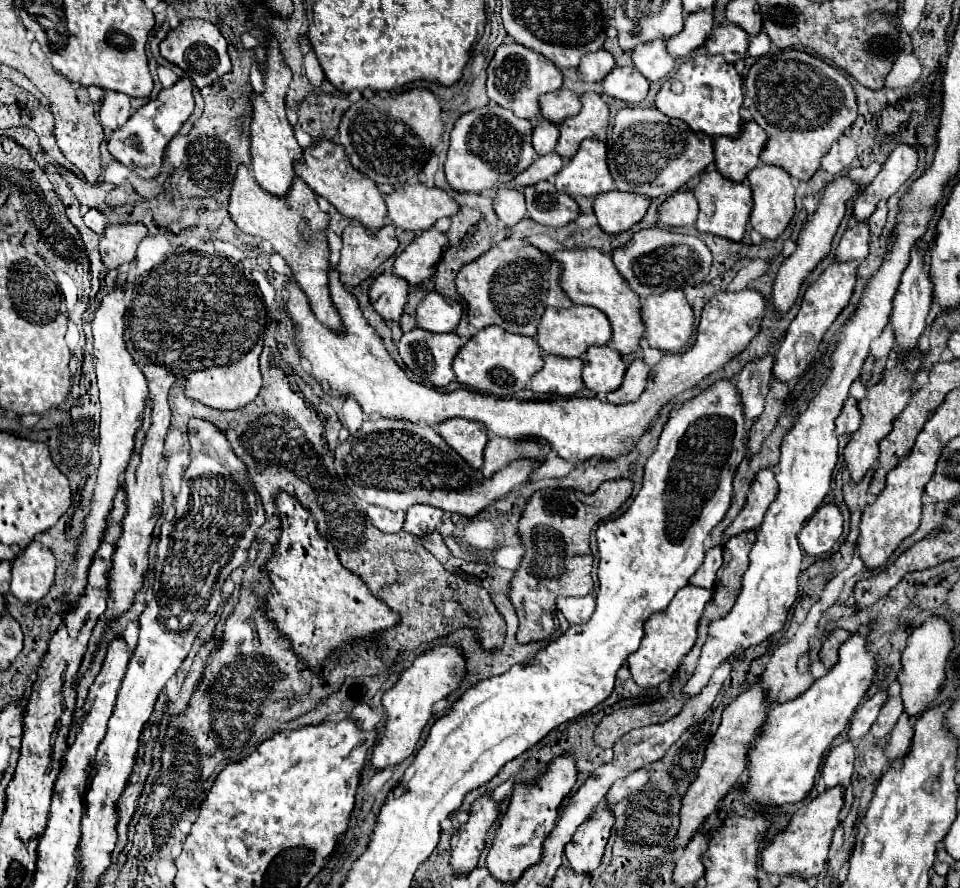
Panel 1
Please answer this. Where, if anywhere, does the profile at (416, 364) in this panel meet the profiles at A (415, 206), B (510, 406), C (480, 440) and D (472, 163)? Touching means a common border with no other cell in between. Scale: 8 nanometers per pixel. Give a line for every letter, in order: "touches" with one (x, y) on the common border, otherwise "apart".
A: apart
B: touches (417, 381)
C: apart
D: apart

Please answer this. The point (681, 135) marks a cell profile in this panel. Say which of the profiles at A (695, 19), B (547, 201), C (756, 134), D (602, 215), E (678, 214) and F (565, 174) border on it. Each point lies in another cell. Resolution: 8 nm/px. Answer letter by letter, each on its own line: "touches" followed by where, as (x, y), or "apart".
A: apart
B: apart
C: touches (712, 151)
D: touches (633, 192)
E: touches (676, 191)
F: touches (607, 165)

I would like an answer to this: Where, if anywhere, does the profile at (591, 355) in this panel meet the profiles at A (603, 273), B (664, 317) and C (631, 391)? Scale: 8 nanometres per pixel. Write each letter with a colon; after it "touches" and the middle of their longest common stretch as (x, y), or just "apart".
A: touches (616, 349)
B: apart
C: touches (621, 383)

